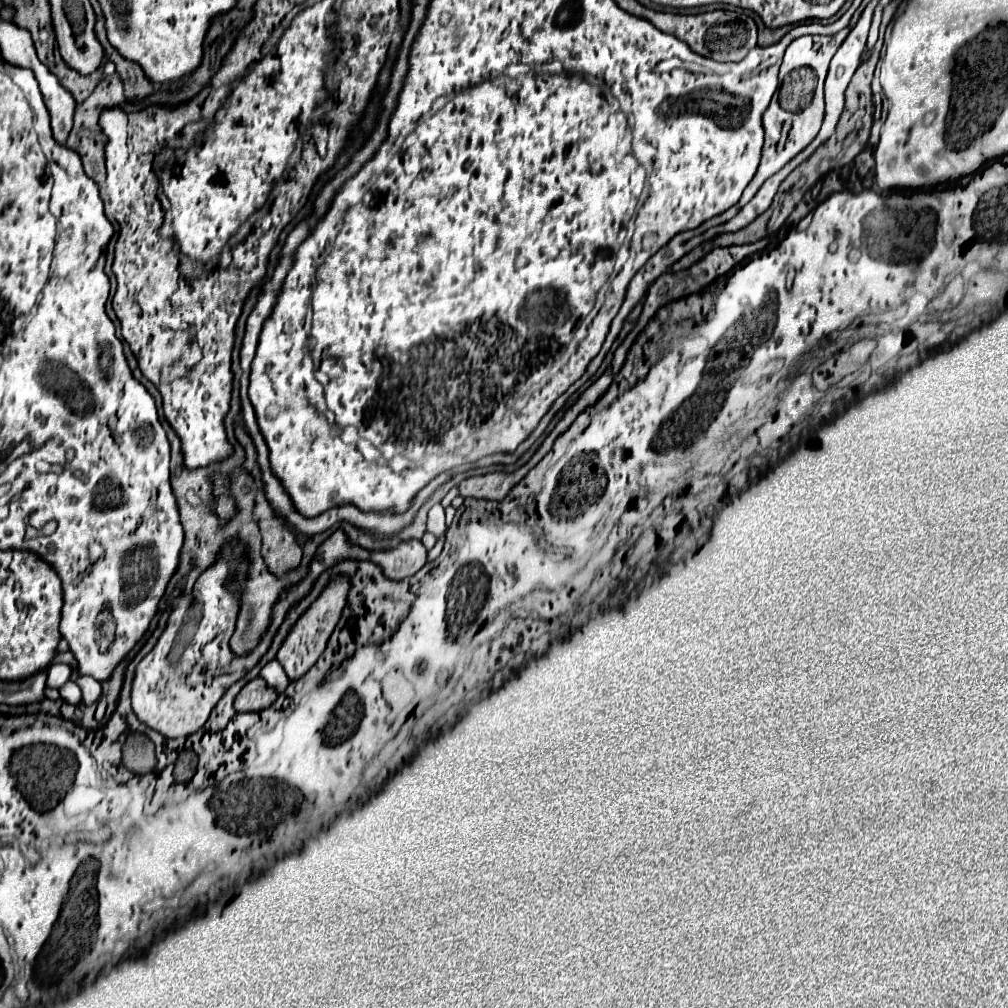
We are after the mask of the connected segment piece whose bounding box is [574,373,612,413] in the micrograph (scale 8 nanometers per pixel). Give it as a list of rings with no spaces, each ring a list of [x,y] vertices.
[[[604,373],[600,379],[596,379],[596,381],[578,397],[578,401],[574,403],[576,413],[580,413],[580,411],[584,411],[588,405],[592,405],[592,403],[608,389],[610,381],[612,381],[612,375],[608,375],[608,373]]]

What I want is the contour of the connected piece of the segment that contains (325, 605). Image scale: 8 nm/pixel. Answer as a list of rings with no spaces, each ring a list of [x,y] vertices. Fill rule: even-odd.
[[[348,575],[332,577],[330,583],[324,587],[324,591],[318,595],[318,599],[304,611],[304,615],[300,615],[300,619],[288,631],[288,637],[280,645],[280,649],[276,653],[276,659],[284,667],[284,671],[288,673],[288,677],[292,681],[300,679],[316,663],[316,659],[322,655],[322,651],[326,647],[326,641],[332,635],[332,631],[334,631],[334,627],[340,619],[340,613],[344,609],[344,603],[346,603],[346,597],[348,597],[348,587],[352,587],[348,583]]]

